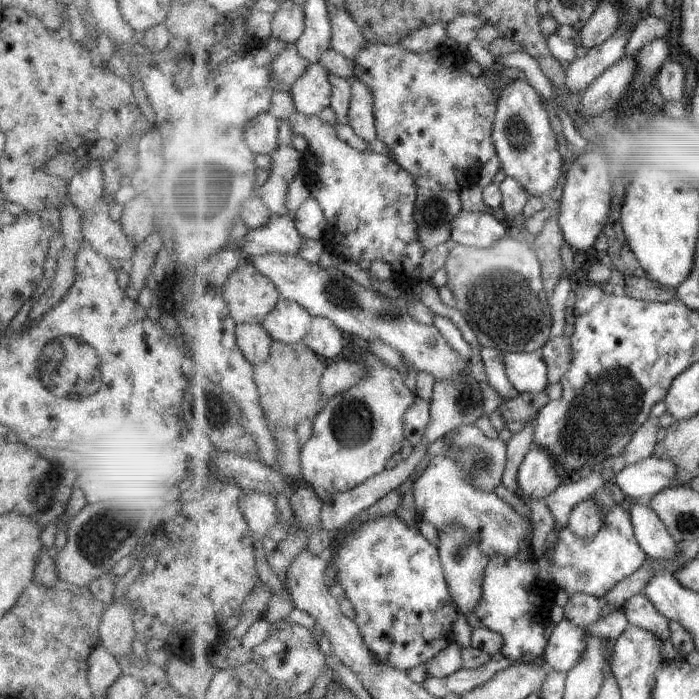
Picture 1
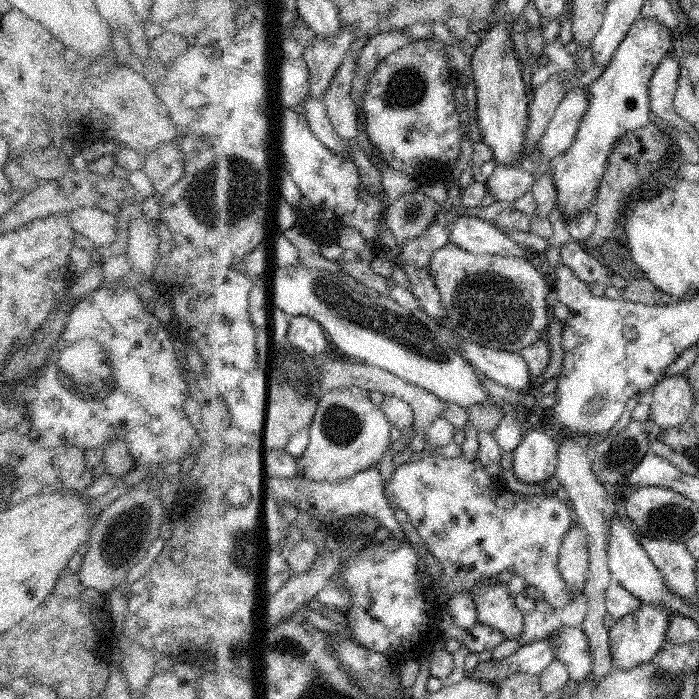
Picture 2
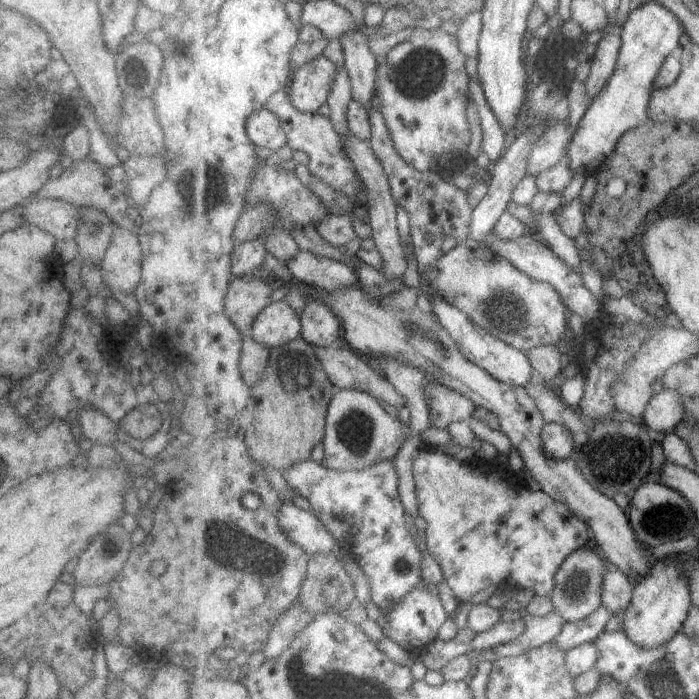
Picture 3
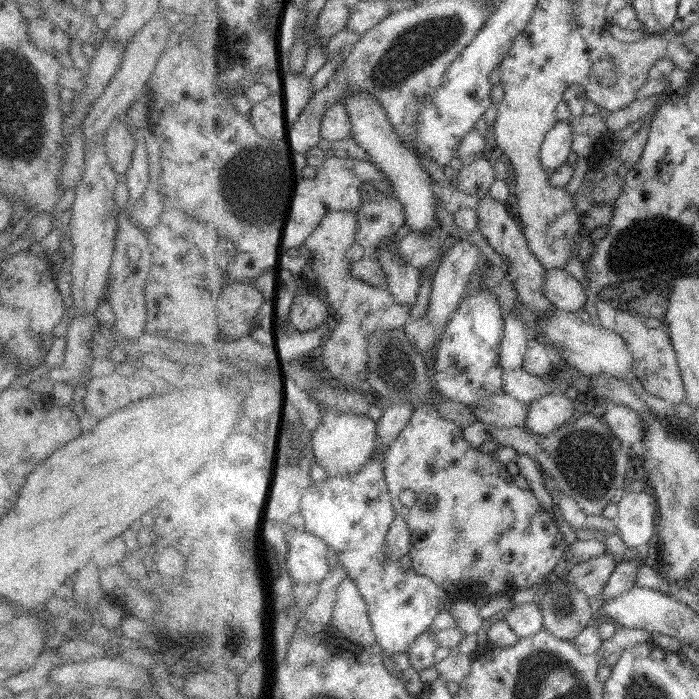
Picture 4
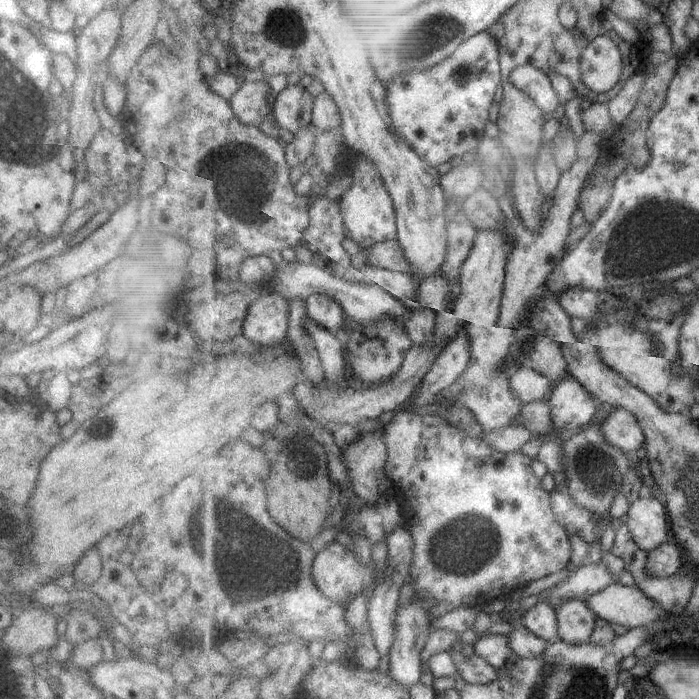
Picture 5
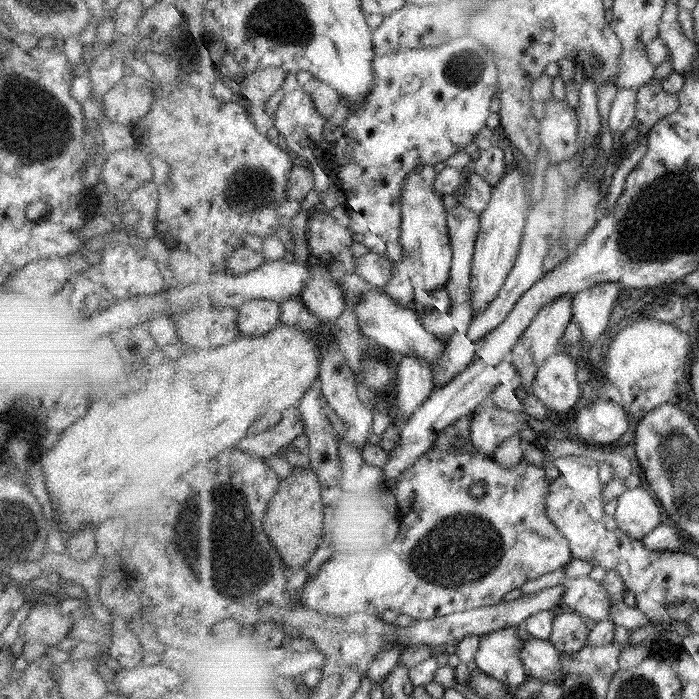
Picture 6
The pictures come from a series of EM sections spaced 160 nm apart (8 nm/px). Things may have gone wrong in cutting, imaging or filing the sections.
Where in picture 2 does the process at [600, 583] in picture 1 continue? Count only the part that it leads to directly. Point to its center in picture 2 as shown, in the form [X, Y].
[496, 606]

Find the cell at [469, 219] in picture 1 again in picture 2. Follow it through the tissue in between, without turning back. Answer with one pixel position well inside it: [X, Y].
[482, 237]

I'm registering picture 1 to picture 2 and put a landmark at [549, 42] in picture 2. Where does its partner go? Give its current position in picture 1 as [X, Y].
[559, 42]

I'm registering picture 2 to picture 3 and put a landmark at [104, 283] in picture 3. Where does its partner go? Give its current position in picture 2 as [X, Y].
[120, 283]

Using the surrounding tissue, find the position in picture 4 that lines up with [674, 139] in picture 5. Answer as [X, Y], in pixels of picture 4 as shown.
[678, 142]

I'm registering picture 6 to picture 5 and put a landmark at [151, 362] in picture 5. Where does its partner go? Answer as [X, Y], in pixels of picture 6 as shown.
[147, 366]

